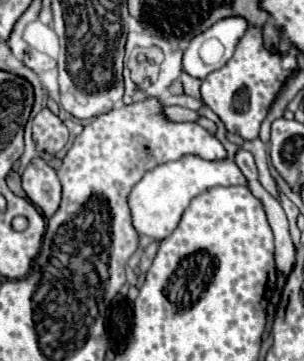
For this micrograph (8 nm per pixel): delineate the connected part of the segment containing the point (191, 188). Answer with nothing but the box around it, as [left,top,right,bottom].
[129,155,247,239]

